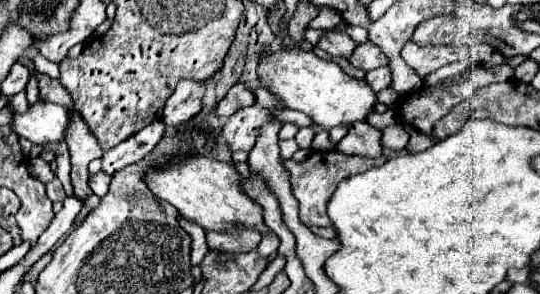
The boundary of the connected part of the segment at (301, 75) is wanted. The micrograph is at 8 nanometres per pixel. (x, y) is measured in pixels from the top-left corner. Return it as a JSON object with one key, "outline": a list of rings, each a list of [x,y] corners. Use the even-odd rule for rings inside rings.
{"outline":[[[277,46],[271,50],[271,54],[267,48],[267,52],[259,64],[259,76],[261,76],[263,88],[267,88],[271,94],[281,96],[283,102],[287,104],[287,108],[307,114],[317,124],[319,130],[329,132],[335,126],[349,128],[355,122],[367,122],[369,114],[375,112],[377,96],[365,80],[347,76],[339,64],[317,58],[313,52],[305,52],[299,46],[283,46],[283,48]],[[277,62],[281,62],[279,64],[281,70],[291,76],[283,76],[277,80],[277,76],[275,76]]]}

